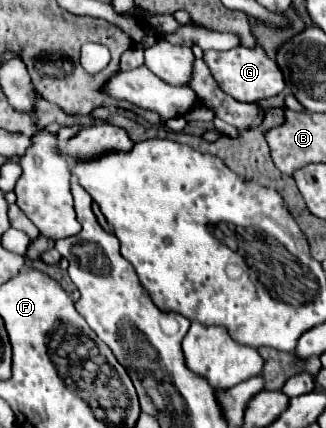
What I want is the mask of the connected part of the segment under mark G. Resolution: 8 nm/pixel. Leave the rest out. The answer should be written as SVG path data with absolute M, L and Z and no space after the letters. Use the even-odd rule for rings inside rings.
M239 46L239 48L227 50L227 52L205 50L203 62L211 70L211 76L215 78L219 88L239 102L249 102L249 104L259 102L263 98L279 94L285 88L285 80L283 80L283 74L281 74L277 62L273 58L269 58L261 46L253 46L253 48Z

